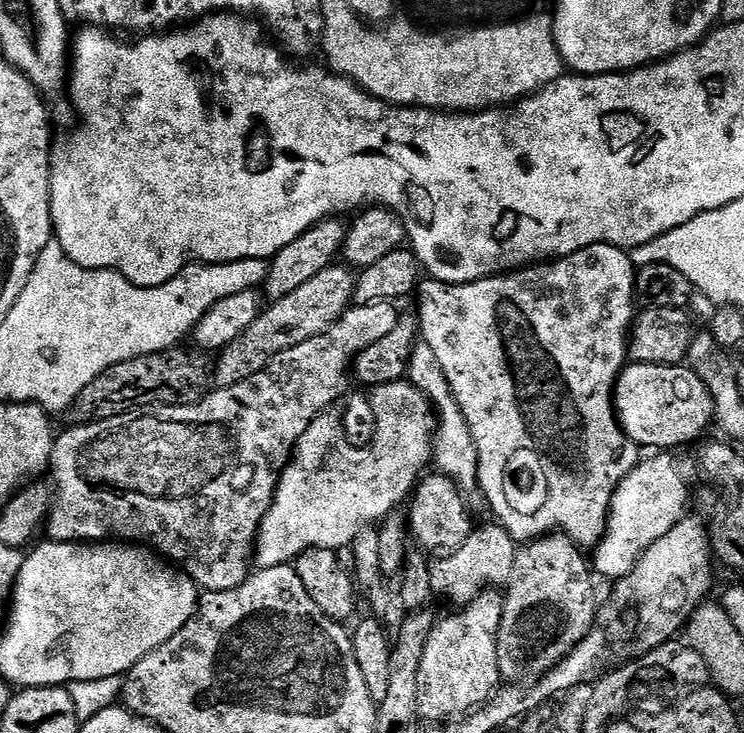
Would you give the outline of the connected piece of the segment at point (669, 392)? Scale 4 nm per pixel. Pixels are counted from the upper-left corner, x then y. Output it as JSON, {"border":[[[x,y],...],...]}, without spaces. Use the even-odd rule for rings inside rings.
{"border":[[[635,362],[625,363],[624,369],[621,370],[619,376],[616,377],[616,390],[612,393],[612,407],[616,409],[616,420],[620,423],[620,429],[625,432],[641,449],[656,448],[652,450],[676,450],[672,448],[680,448],[683,444],[690,444],[698,439],[704,431],[707,430],[708,424],[713,423],[714,417],[712,415],[712,399],[706,390],[706,386],[698,374],[694,374],[691,367],[681,366],[679,364],[637,364]]]}

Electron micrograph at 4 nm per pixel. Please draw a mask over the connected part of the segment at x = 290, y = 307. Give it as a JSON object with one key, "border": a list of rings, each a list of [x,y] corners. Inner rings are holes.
{"border":[[[333,266],[322,270],[322,274],[310,278],[310,282],[303,284],[299,290],[294,290],[294,294],[286,294],[286,298],[271,301],[244,334],[220,349],[214,360],[215,387],[229,388],[238,382],[246,382],[246,378],[261,372],[269,360],[282,354],[282,350],[290,350],[298,346],[298,342],[316,338],[332,324],[338,323],[342,314],[353,307],[356,294],[353,269],[343,267]]]}

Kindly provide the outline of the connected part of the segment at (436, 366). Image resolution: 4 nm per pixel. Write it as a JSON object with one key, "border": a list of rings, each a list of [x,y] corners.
{"border":[[[418,342],[410,354],[408,371],[406,373],[408,383],[413,384],[418,390],[426,394],[428,401],[436,413],[436,434],[432,441],[432,459],[435,467],[443,475],[455,482],[461,493],[476,492],[480,479],[478,478],[478,450],[474,442],[474,434],[470,434],[470,426],[466,422],[466,414],[462,414],[462,406],[458,398],[450,390],[450,382],[443,372],[434,350],[423,342]]]}

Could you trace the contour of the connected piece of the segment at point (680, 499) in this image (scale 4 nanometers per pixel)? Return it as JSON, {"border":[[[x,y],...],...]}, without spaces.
{"border":[[[656,454],[653,460],[641,459],[612,495],[612,504],[608,508],[608,529],[600,543],[595,545],[596,557],[590,564],[595,575],[609,576],[612,582],[628,575],[632,567],[640,561],[645,550],[658,538],[670,534],[679,520],[685,519],[688,508],[688,480],[684,477],[684,468],[672,454]]]}

